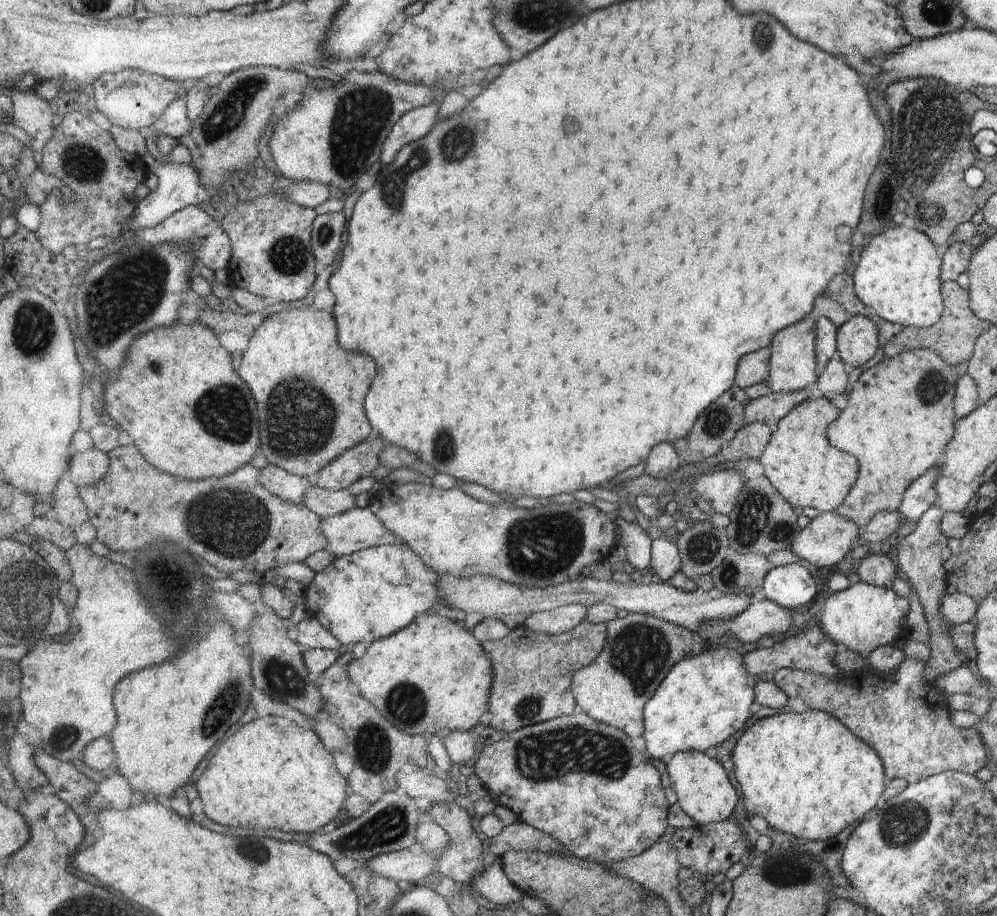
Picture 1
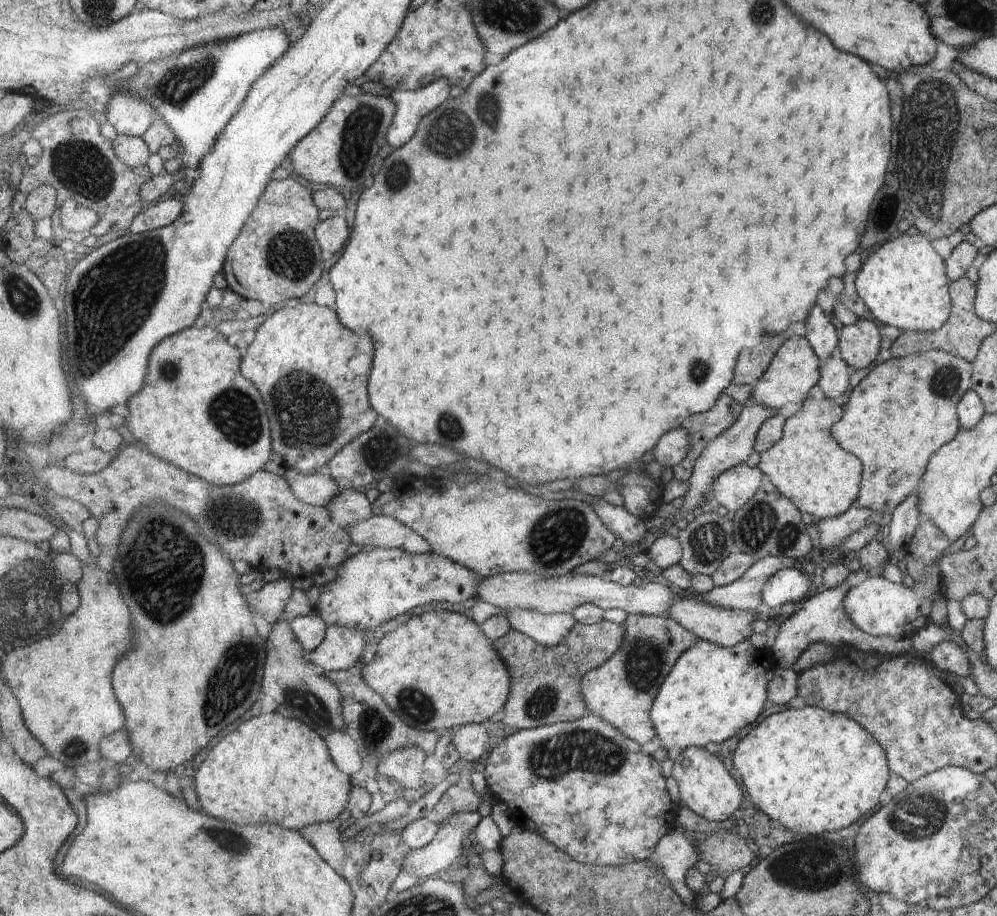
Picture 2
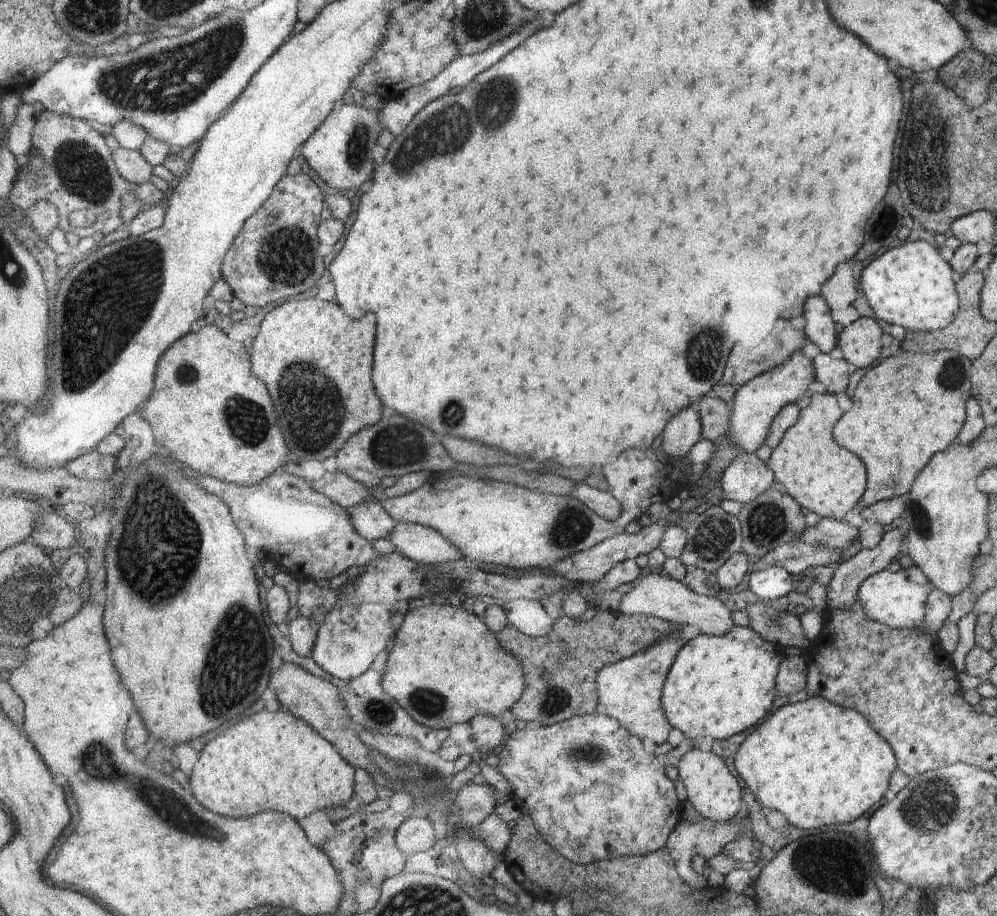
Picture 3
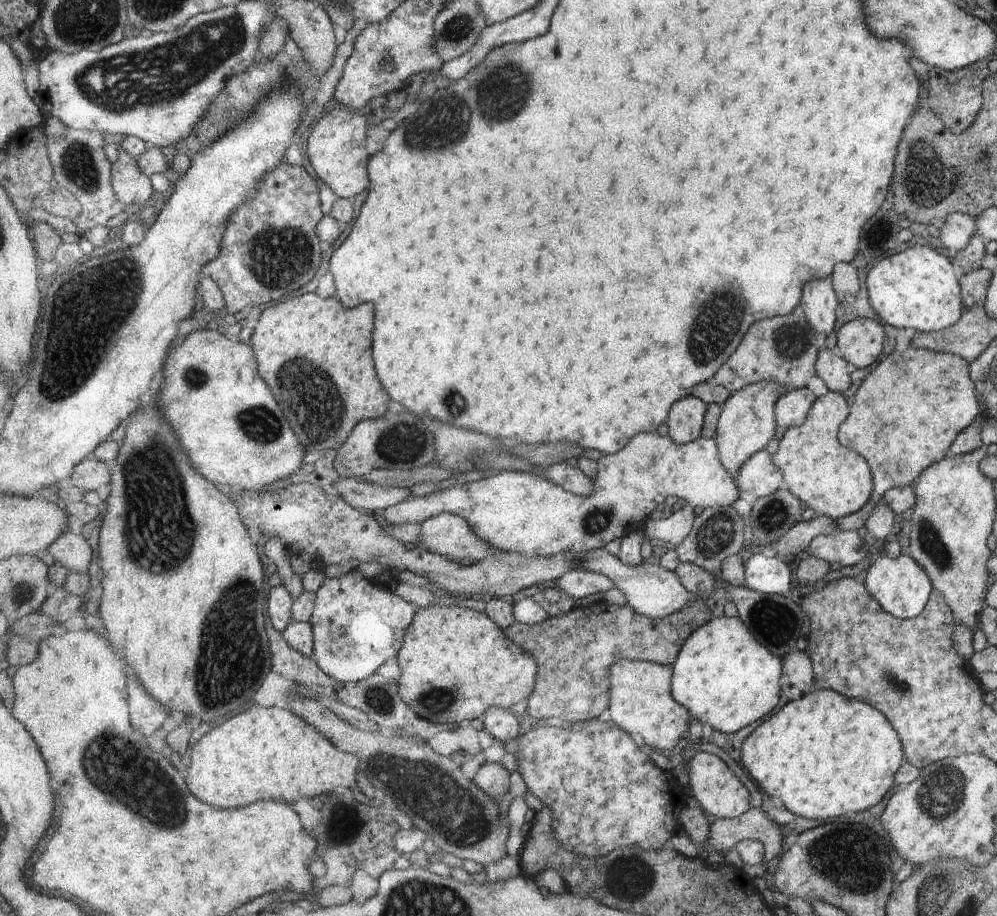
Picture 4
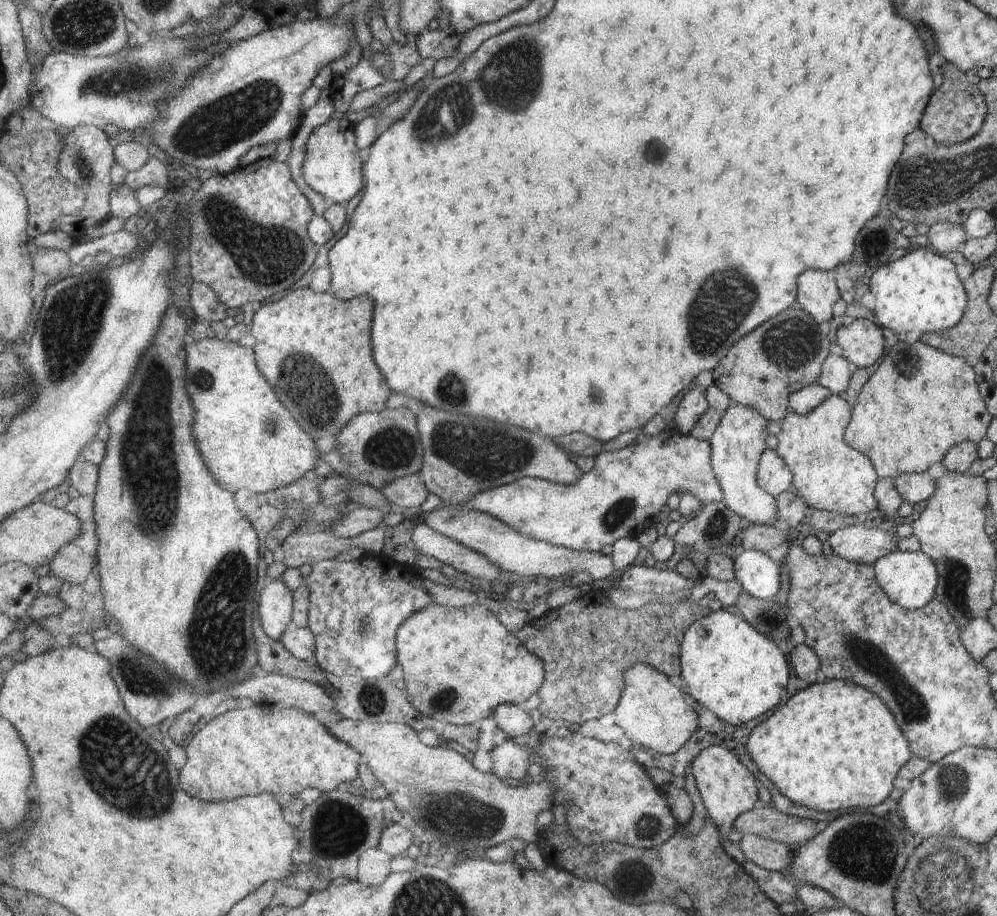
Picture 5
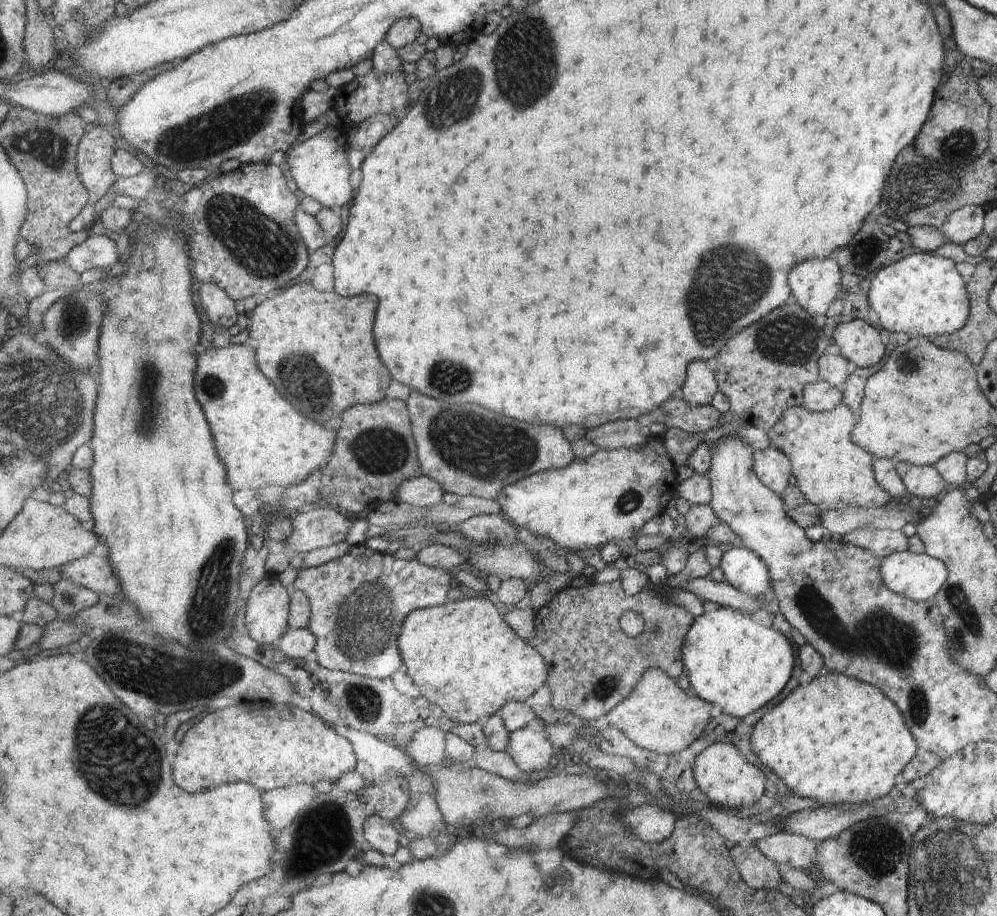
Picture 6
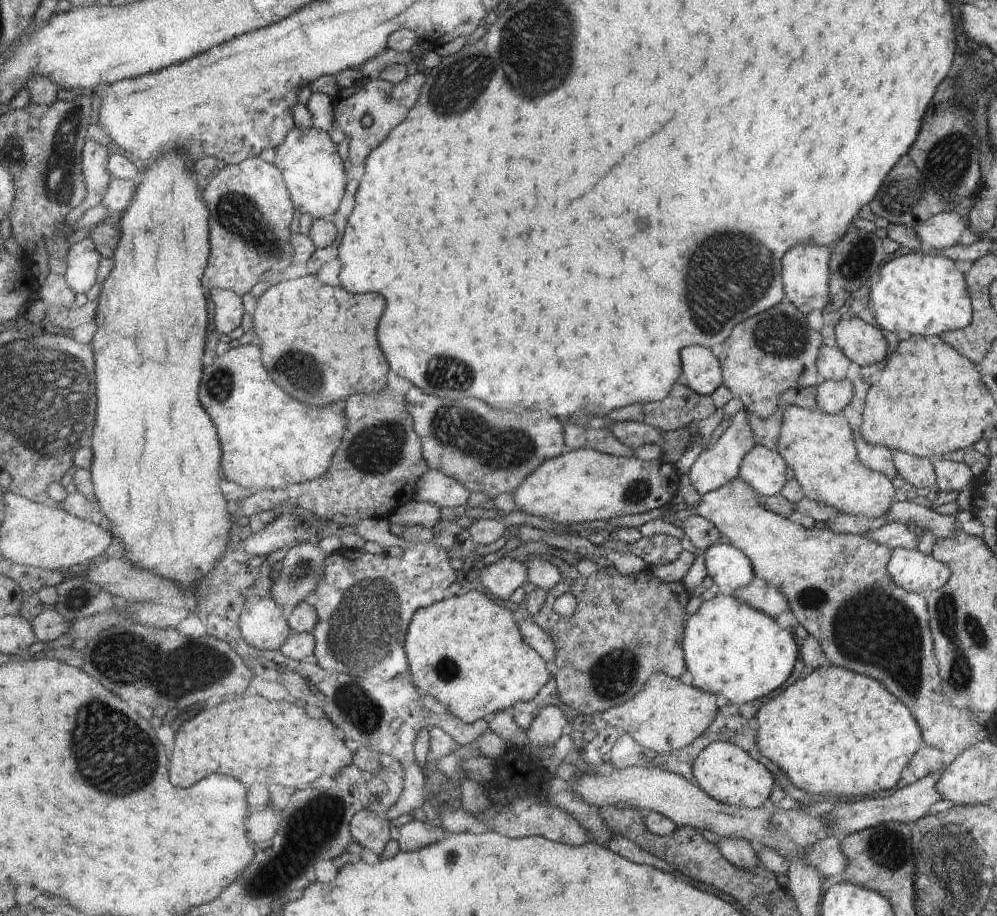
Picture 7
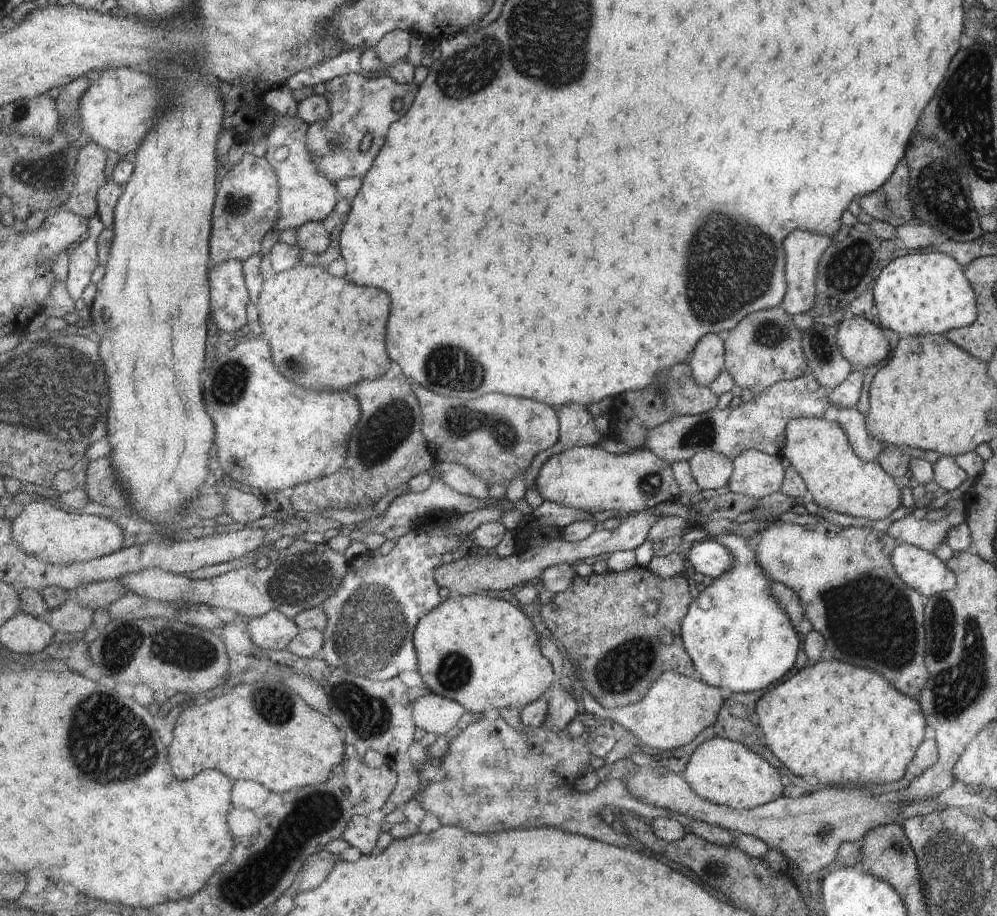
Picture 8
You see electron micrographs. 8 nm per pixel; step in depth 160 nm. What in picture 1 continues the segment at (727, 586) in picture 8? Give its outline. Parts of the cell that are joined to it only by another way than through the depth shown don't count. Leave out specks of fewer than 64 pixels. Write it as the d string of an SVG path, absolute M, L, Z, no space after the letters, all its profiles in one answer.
M718 645L709 647L694 657L683 659L659 685L658 691L646 704L644 710L645 730L642 738L646 743L646 752L661 760L667 754L685 751L705 752L707 748L721 744L731 734L739 730L754 710L754 684L761 680L770 680L771 674L751 676L744 671L742 656L734 650L724 649Z

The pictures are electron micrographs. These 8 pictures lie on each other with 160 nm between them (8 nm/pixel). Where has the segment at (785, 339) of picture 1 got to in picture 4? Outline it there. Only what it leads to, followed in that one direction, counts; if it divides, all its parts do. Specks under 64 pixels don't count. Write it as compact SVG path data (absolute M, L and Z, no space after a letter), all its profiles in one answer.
M759 381L740 388L731 393L721 405L721 414L718 416L717 432L712 438L715 441L720 463L728 470L734 480L734 474L741 464L762 451L769 440L774 438L777 428L774 419L775 401L788 390L775 381Z

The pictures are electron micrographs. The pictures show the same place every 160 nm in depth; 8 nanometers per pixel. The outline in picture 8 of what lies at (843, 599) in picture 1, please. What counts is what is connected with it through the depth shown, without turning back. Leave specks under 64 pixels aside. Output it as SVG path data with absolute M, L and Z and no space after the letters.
M900 542L890 552L895 574L915 592L931 596L955 586L955 575L933 553Z

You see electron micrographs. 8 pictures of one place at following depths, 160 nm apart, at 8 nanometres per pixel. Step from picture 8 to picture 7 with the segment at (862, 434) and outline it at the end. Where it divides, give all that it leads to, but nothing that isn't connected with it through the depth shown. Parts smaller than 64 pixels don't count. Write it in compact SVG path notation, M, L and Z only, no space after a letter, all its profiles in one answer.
M852 429L854 450L859 462L869 470L881 473L890 481L896 477L896 470L892 463L891 450L866 443L856 429Z

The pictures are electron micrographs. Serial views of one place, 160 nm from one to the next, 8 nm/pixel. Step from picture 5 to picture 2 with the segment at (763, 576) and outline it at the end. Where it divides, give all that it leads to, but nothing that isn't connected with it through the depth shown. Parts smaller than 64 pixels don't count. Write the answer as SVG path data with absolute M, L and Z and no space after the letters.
M785 567L767 577L761 589L762 602L769 608L777 608L785 602L803 600L809 580L806 574L795 567Z

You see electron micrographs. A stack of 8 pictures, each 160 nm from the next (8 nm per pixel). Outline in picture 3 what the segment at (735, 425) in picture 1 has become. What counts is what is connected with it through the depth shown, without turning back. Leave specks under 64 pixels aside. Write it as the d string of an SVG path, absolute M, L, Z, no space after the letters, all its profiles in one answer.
M707 394L693 407L699 417L703 439L715 443L725 436L731 416L731 408L725 401Z

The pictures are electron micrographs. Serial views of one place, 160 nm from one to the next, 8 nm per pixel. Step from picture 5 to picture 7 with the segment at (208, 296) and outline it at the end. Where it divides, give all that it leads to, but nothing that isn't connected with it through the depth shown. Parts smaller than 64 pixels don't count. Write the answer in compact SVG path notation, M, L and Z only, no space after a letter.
M214 288L209 290L210 298L215 308L215 324L221 334L231 334L233 330L240 330L243 316L245 316L245 306L243 298L238 292Z

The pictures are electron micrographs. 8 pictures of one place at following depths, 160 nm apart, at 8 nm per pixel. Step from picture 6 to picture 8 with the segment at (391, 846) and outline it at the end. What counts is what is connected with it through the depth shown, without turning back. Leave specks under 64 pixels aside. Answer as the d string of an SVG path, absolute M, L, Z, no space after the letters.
M355 815L349 821L343 839L357 847L362 855L377 854L375 846L381 832L380 823L370 820L367 816Z

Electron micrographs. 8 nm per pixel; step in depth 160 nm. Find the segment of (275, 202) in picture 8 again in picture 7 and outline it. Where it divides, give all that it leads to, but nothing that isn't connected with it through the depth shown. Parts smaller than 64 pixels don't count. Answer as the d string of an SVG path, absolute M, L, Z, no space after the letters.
M259 156L236 165L227 164L209 181L203 198L207 200L211 210L211 254L203 284L209 290L222 288L245 296L263 280L268 281L271 286L279 283L283 272L294 264L295 249L292 245L291 224L295 220L296 209L290 189L287 188L279 168Z

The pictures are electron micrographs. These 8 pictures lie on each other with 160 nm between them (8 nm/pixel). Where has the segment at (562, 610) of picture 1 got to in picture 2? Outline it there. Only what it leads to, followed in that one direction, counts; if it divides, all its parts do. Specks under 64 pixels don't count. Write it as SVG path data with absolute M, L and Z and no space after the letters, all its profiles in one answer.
M529 609L505 612L513 629L527 633L542 645L553 648L561 644L578 623L573 613L543 614Z

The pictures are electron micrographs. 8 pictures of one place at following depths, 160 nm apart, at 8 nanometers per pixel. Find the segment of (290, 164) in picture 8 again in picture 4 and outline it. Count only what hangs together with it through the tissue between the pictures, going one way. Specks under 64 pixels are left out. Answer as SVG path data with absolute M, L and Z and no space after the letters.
M331 104L327 107L325 115L314 128L306 134L306 154L316 174L319 175L341 198L350 199L365 192L370 187L369 152L367 152L367 118L365 115L349 107Z

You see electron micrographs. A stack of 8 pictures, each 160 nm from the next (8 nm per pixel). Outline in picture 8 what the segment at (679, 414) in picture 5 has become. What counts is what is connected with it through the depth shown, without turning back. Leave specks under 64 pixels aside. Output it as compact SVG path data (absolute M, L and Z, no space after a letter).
M703 335L689 358L695 384L707 387L724 370L722 335Z

